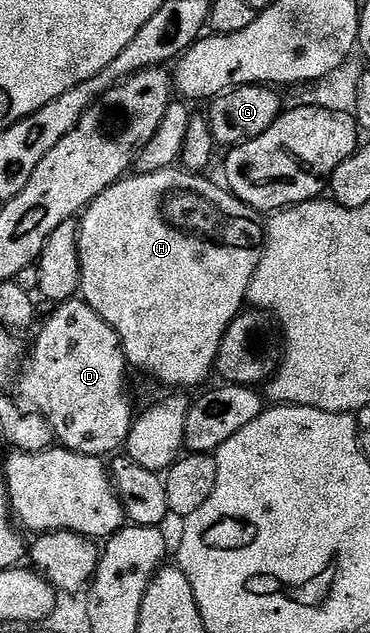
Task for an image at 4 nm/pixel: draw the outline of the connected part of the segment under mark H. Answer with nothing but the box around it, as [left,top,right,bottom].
[78,169,265,389]

